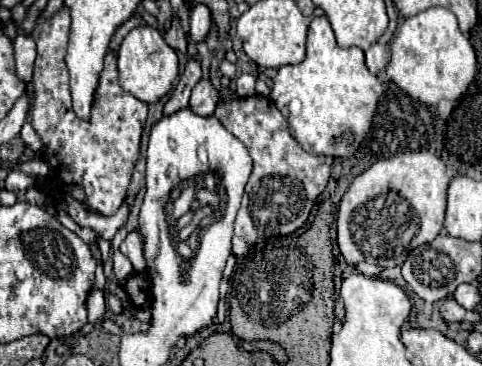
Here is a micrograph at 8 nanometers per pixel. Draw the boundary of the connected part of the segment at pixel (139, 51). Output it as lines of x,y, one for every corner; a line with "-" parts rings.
136,26
126,34
126,38
118,48
118,74
120,74
120,86
126,92
150,104
160,100
172,88
172,82
178,76
178,56
164,42
158,28

